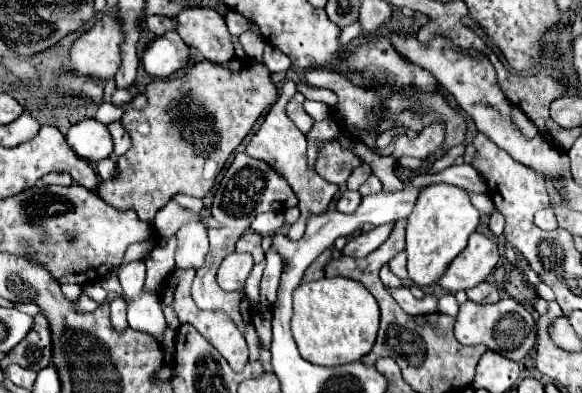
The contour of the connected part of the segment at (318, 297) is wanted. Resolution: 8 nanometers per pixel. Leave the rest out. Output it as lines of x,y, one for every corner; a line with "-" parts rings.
324,277
318,281
300,283
298,289
294,291
292,335
294,335
294,341
300,349
300,355
314,365
332,367
332,365
352,363
352,361
364,357
376,341
378,323
380,323
378,303
374,301
374,295
364,285
358,285
358,281
348,281
346,277
330,277
330,279

